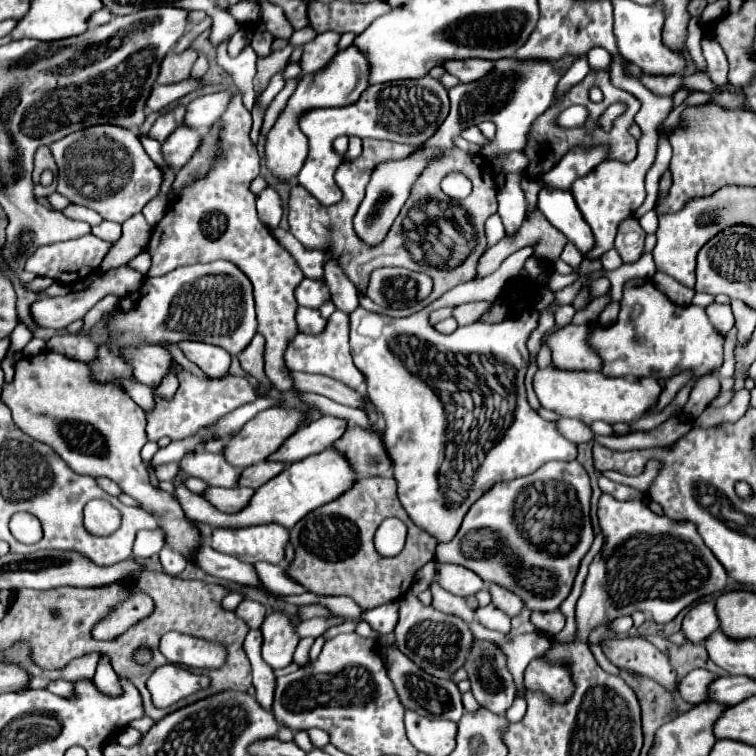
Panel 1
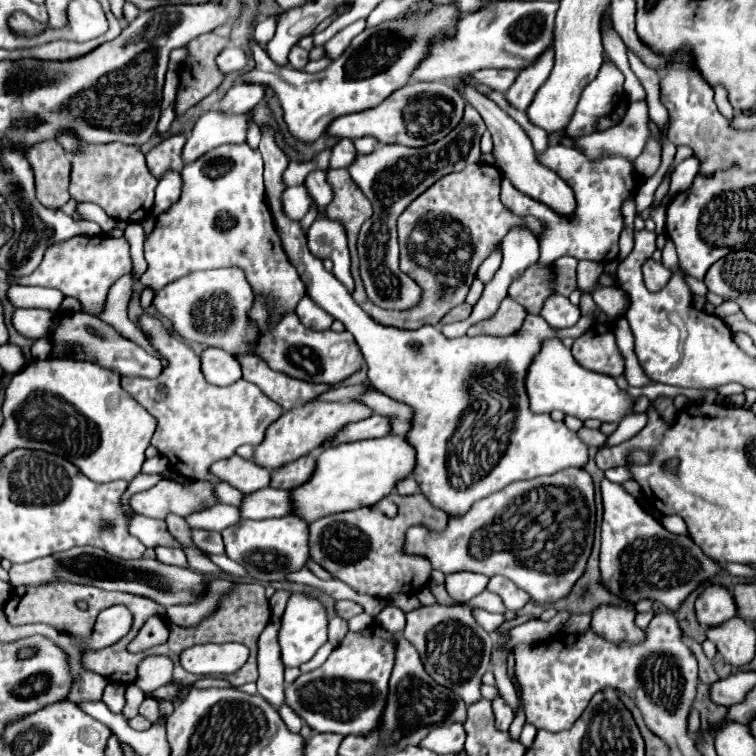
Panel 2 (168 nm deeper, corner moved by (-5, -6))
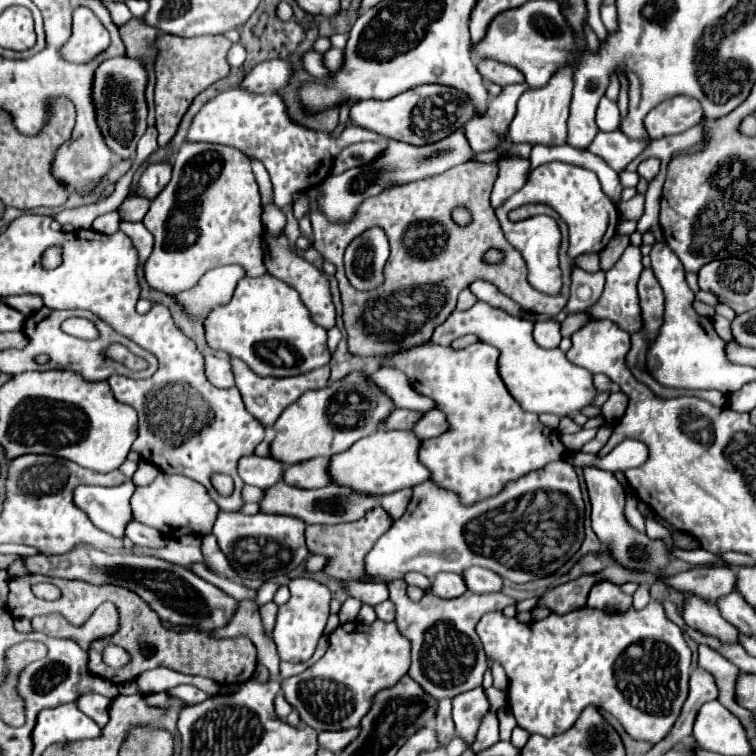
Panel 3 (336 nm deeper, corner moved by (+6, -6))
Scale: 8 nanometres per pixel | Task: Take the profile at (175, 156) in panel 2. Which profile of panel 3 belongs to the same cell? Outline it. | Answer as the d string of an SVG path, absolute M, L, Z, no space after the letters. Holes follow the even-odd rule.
M161 161L149 165L139 179L139 195L153 199L171 179L171 163Z

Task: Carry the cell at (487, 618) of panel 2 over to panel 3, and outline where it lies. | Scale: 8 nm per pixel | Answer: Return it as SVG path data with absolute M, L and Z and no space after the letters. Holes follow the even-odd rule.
M649 601L641 611L631 607L627 613L603 613L599 609L581 607L567 615L551 613L547 619L529 625L507 619L503 613L487 613L475 629L487 655L505 669L509 677L509 709L515 715L517 725L529 733L539 733L543 737L559 735L575 723L583 707L593 703L615 715L633 739L659 743L673 729L687 699L691 649L685 643L681 629L665 615L663 605L657 601Z

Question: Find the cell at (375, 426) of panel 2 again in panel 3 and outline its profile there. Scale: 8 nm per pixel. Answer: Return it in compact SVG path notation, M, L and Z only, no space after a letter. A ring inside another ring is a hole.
M393 409L389 417L381 423L381 429L411 429L415 419L417 419L417 411Z

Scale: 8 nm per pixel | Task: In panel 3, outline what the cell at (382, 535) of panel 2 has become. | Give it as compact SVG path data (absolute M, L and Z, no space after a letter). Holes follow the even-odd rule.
M375 507L367 511L365 519L353 521L353 523L341 523L341 525L307 525L305 529L305 539L307 539L307 549L313 555L323 555L327 557L327 565L323 571L341 581L361 581L365 573L365 555L371 551L373 543L389 531L393 525L393 517L383 509Z

